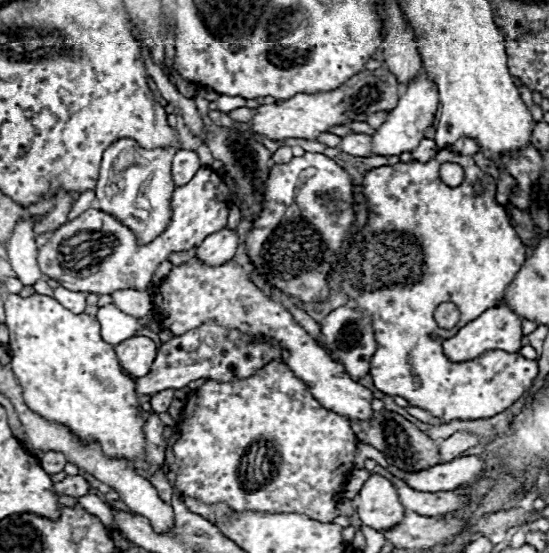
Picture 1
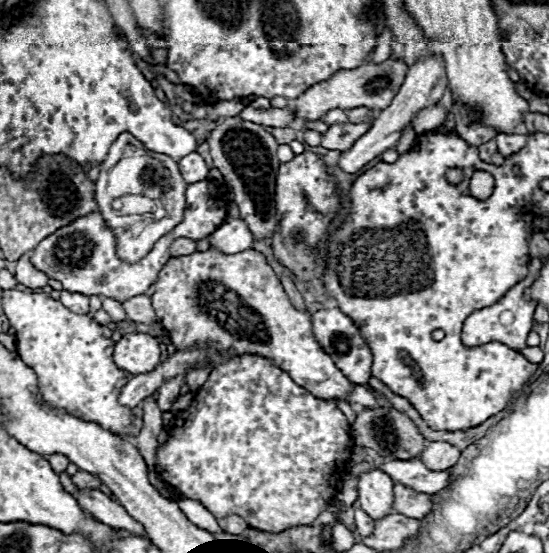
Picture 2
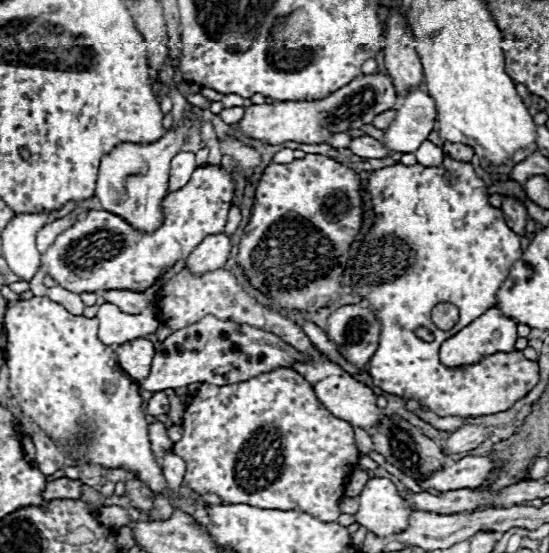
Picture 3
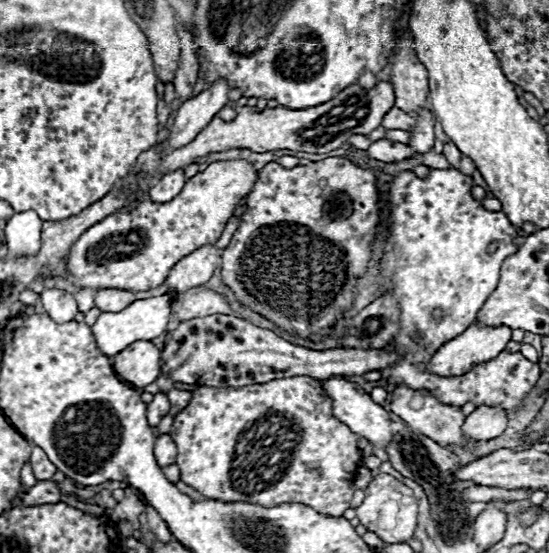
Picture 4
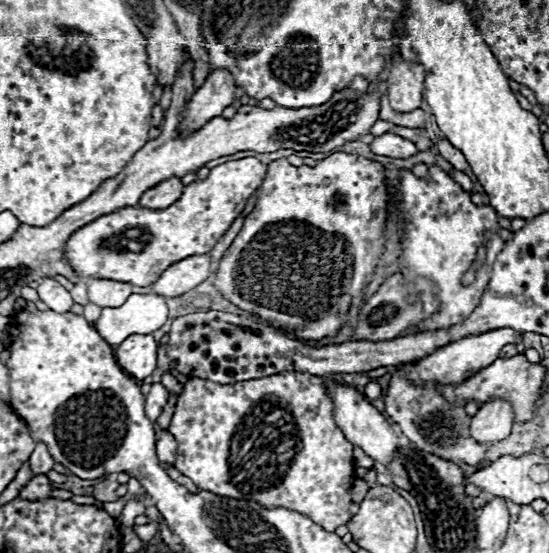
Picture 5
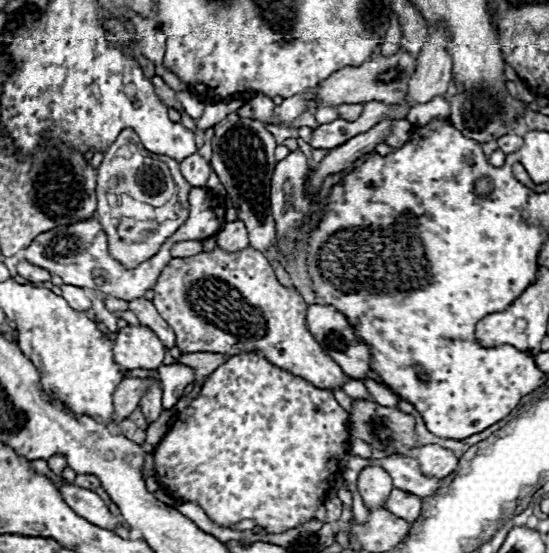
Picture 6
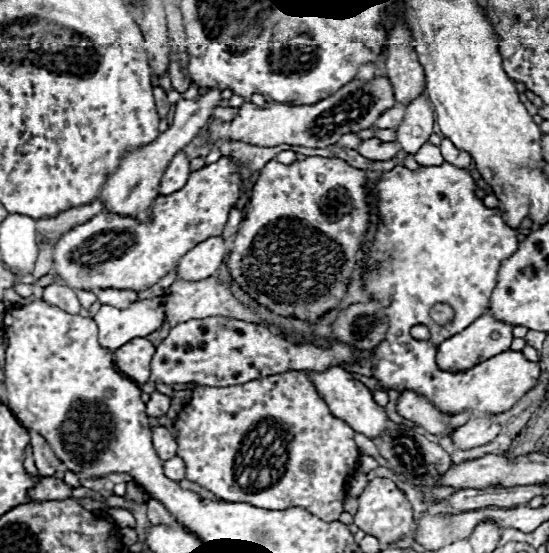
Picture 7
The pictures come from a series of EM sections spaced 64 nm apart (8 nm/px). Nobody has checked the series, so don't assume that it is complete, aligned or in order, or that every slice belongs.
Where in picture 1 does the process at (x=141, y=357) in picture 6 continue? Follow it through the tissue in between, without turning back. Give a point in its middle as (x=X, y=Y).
(x=136, y=356)

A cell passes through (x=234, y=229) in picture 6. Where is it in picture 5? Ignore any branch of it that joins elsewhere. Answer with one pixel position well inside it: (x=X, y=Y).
(x=184, y=277)

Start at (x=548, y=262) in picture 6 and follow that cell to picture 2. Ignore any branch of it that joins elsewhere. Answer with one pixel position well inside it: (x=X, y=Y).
(x=540, y=248)

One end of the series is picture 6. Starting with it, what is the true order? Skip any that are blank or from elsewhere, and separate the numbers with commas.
6, 2, 1, 3, 7, 4, 5

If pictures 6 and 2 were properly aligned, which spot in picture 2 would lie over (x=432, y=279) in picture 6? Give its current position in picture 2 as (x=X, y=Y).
(x=430, y=278)

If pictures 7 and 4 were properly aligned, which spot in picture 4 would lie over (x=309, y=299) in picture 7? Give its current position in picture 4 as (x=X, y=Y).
(x=309, y=304)

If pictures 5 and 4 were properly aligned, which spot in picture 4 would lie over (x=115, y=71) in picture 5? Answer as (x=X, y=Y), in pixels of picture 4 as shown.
(x=120, y=78)

